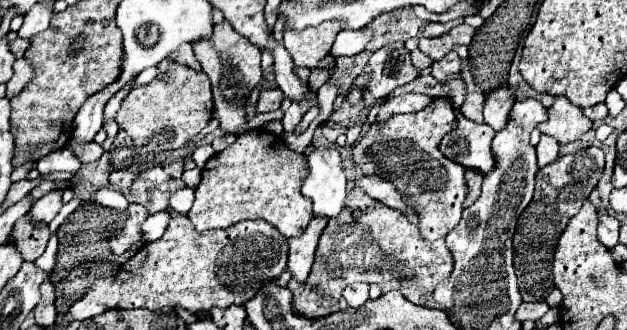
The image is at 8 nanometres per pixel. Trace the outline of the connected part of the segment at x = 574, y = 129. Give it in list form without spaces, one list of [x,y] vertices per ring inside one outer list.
[[[555,97],[553,107],[549,107],[549,119],[541,123],[537,129],[545,135],[555,137],[561,145],[577,141],[583,133],[591,129],[593,121],[587,119],[581,107],[573,105],[565,97]]]

